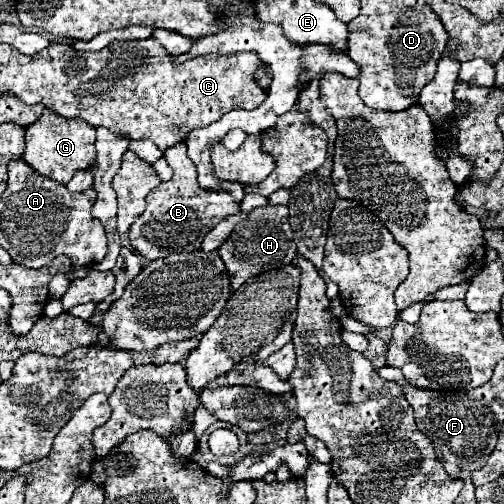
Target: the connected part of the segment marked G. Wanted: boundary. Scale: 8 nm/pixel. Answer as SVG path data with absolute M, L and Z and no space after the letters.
M46 109L42 117L26 129L26 149L22 157L34 171L40 171L42 175L66 185L76 171L88 169L96 159L94 139L96 129L92 125L84 123L82 119L64 119Z

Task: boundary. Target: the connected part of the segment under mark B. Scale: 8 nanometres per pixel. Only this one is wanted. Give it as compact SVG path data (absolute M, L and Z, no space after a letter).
M178 143L164 151L164 159L172 168L173 177L168 182L162 182L156 187L148 199L144 213L132 223L128 235L132 247L146 259L160 259L168 257L170 253L178 251L196 251L204 235L228 215L240 211L236 201L226 191L206 191L200 189L197 181L196 167L187 155L186 143Z

